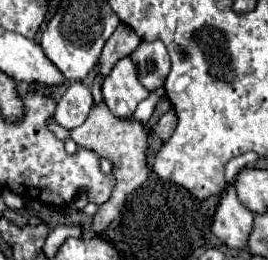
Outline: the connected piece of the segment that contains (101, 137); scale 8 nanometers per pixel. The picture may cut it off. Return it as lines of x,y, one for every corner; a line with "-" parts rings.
98,102
98,104
92,104
92,110
86,118
86,122
78,128
74,128
72,132
64,130
62,126
58,126
54,120
50,122
50,130
60,138
60,140
66,140
66,138
74,138
78,142
78,146
84,146
88,150
94,150
96,154
100,156
106,156
112,160
114,164
114,170
112,170
112,176
116,178
116,190
112,192
112,198
100,206
98,214
94,216
94,224
92,228
96,232
102,232
120,212
122,212
122,206
126,202
126,196
130,196
134,190
138,190
150,176
150,168
146,164
146,152
148,152
148,134
150,130
146,128
146,124
138,122
138,120
120,120
116,116
110,114
108,106
104,102

